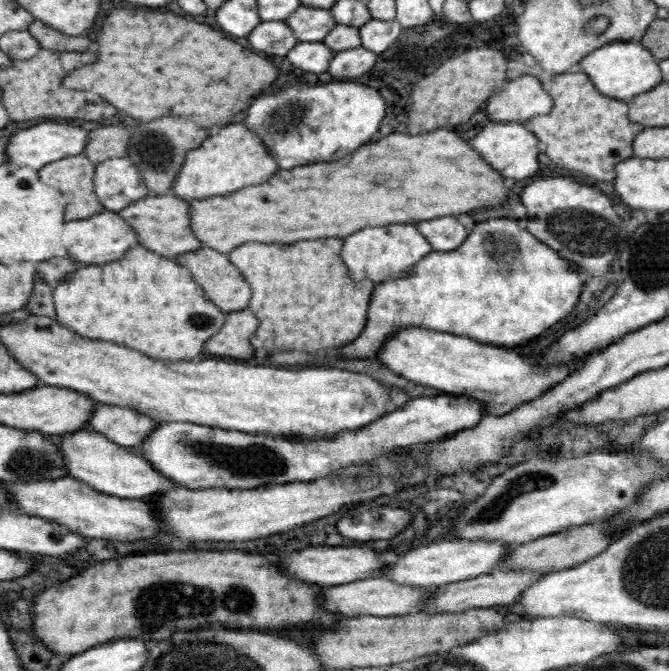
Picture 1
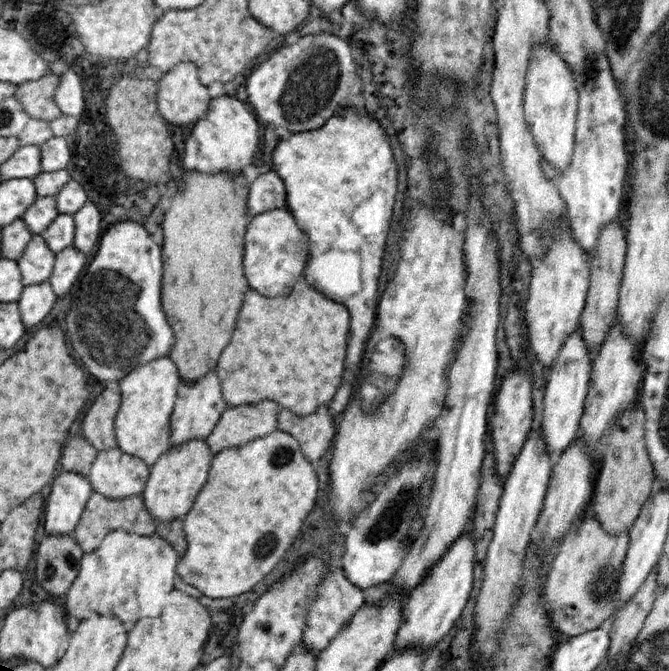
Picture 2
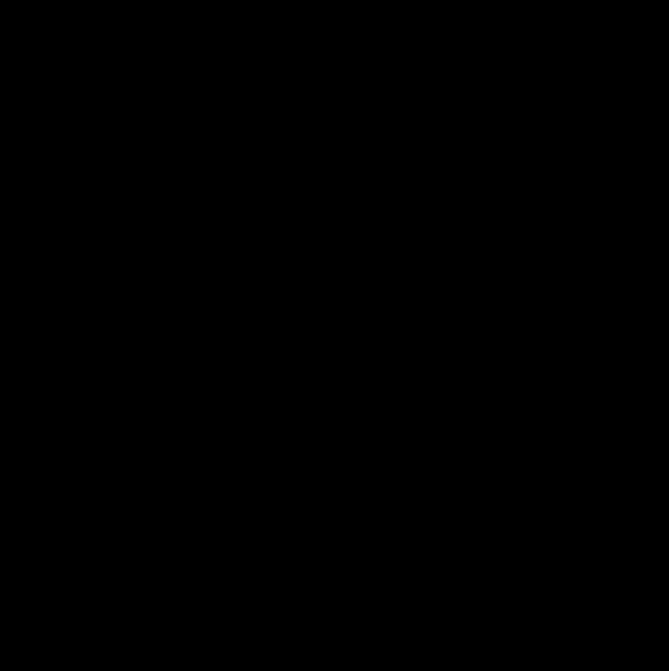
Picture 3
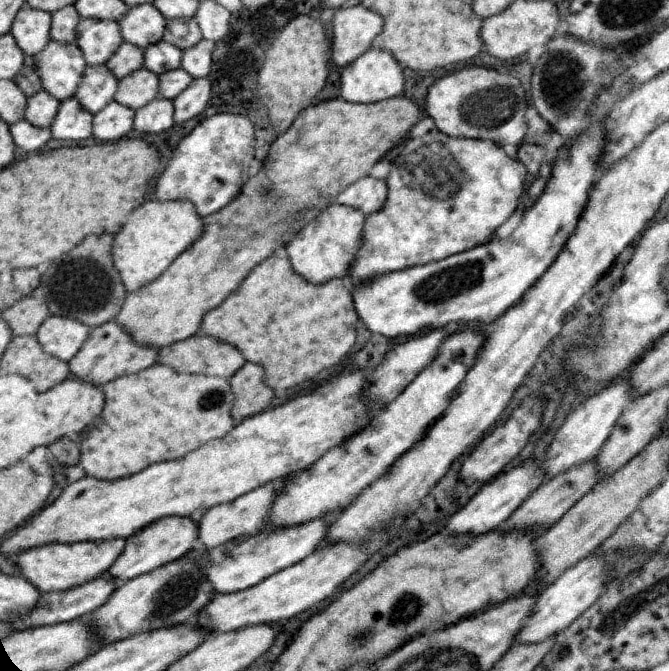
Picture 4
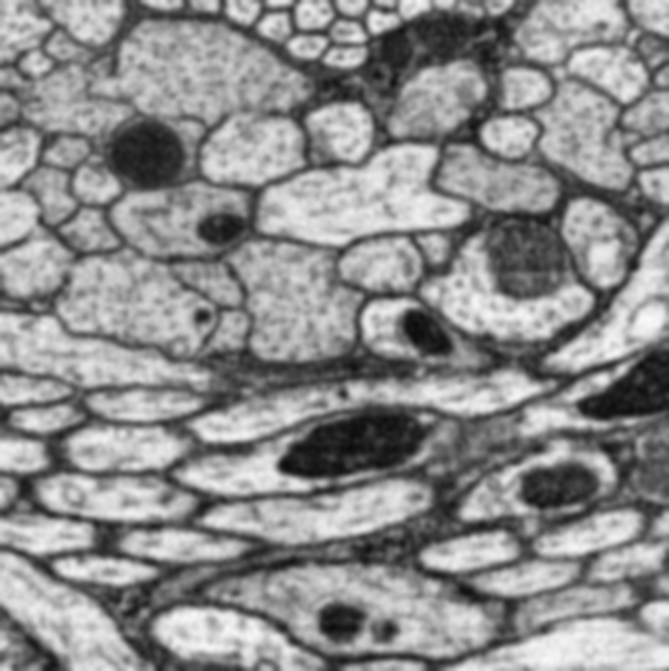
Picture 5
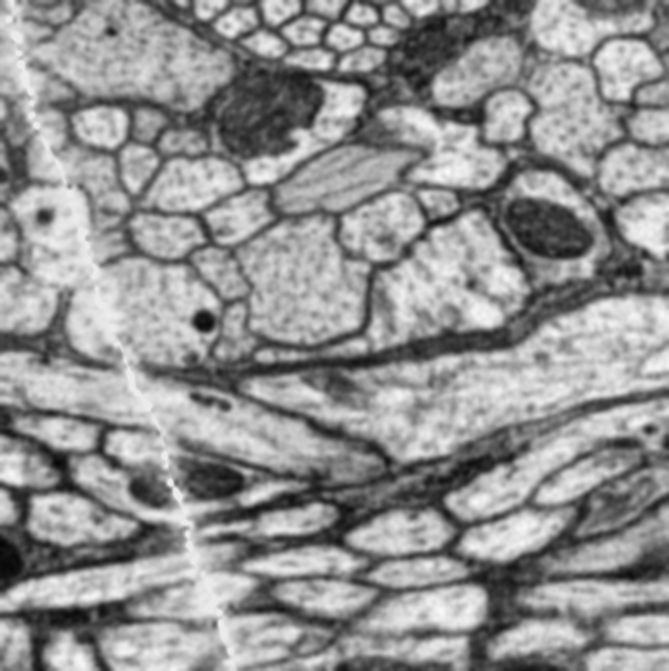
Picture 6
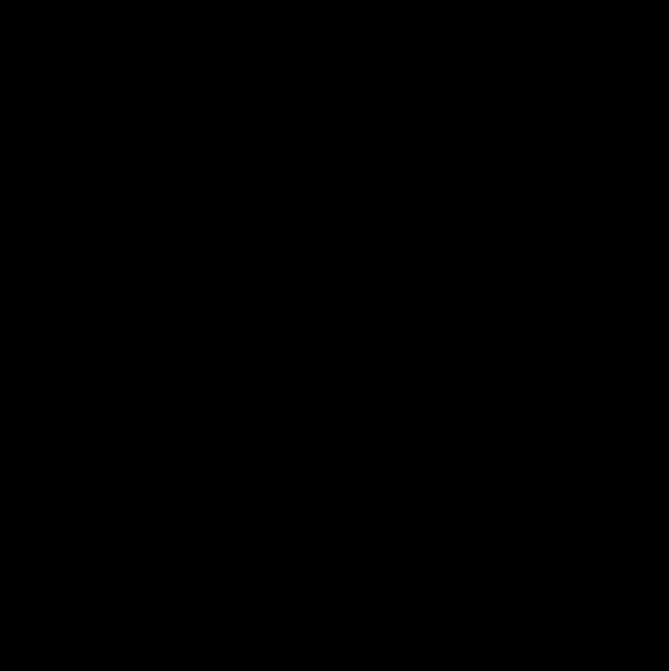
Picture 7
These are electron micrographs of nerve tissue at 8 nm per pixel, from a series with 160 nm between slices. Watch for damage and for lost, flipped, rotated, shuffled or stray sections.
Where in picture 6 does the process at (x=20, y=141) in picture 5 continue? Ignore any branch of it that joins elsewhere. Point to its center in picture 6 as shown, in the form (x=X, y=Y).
(x=107, y=128)

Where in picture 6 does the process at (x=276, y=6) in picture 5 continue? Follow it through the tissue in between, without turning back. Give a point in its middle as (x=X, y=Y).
(x=282, y=7)

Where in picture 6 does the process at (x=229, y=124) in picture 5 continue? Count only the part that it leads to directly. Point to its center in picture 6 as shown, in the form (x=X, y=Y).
(x=191, y=185)

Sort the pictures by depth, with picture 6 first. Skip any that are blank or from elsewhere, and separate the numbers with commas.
6, 2, 1, 4, 5

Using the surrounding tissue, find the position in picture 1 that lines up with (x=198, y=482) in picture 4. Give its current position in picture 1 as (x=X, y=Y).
(x=139, y=380)

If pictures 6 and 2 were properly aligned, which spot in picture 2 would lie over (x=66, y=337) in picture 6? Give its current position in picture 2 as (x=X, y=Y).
(x=225, y=601)

